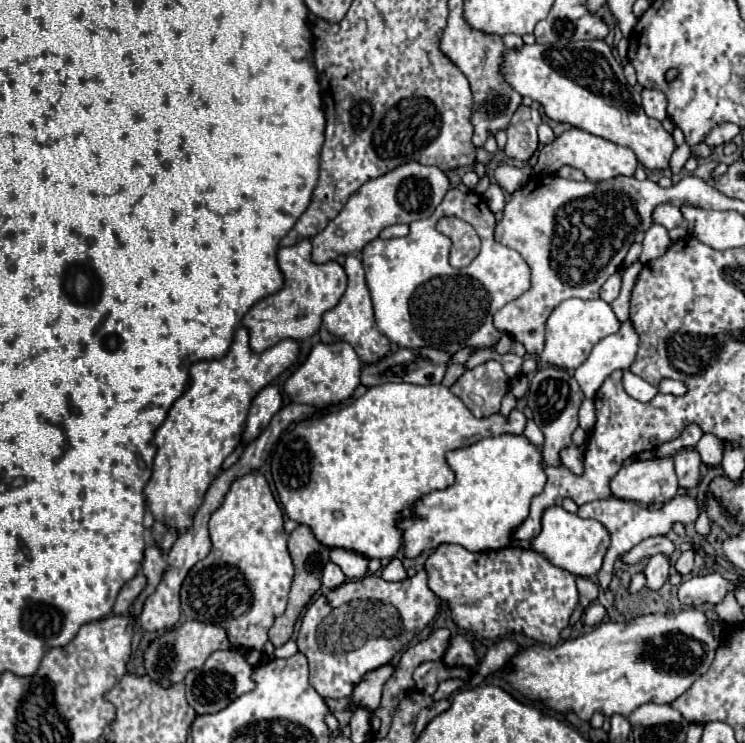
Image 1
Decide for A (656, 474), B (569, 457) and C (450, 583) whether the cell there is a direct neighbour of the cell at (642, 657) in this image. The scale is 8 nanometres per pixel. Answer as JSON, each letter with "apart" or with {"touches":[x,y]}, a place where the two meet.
{"A":"apart","B":"apart","C":{"touches":[550,646]}}

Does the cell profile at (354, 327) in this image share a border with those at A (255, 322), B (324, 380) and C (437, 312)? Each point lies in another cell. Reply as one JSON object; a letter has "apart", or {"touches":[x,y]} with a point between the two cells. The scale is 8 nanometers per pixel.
{"A":{"touches":[338,301]},"B":{"touches":[347,343]},"C":{"touches":[371,302]}}

